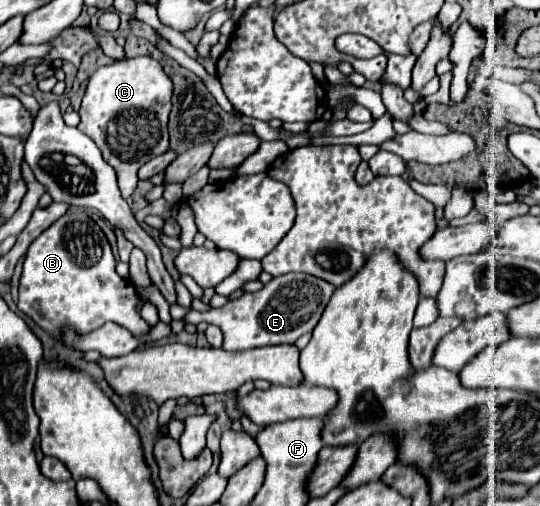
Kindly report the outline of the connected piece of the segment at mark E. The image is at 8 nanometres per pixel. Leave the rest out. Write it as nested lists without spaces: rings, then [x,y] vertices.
[[[290,272],[272,278],[268,284],[264,284],[262,290],[254,294],[242,294],[240,298],[226,302],[222,308],[210,308],[206,312],[190,310],[184,322],[216,324],[224,334],[222,350],[248,350],[274,344],[294,344],[302,334],[314,330],[324,308],[330,302],[332,292],[334,286],[322,278],[304,272]]]

